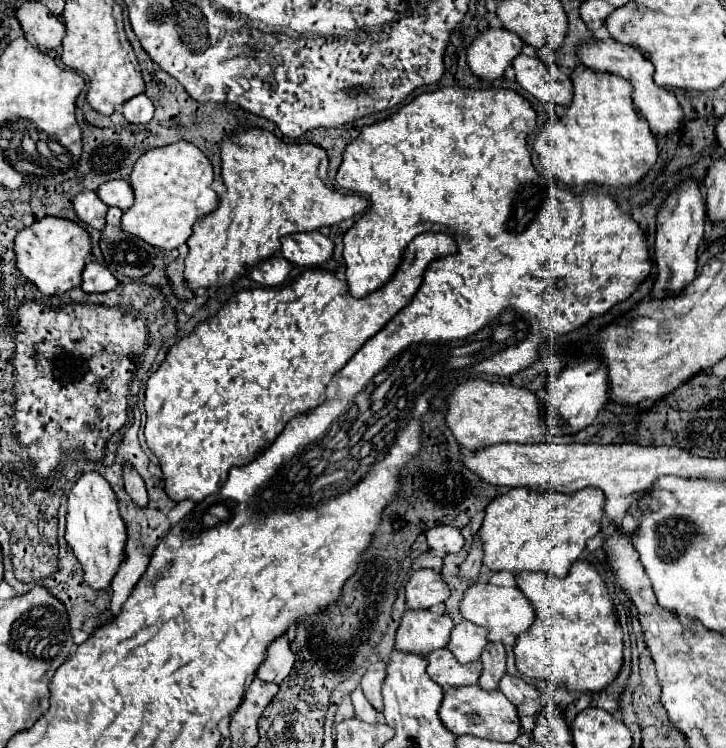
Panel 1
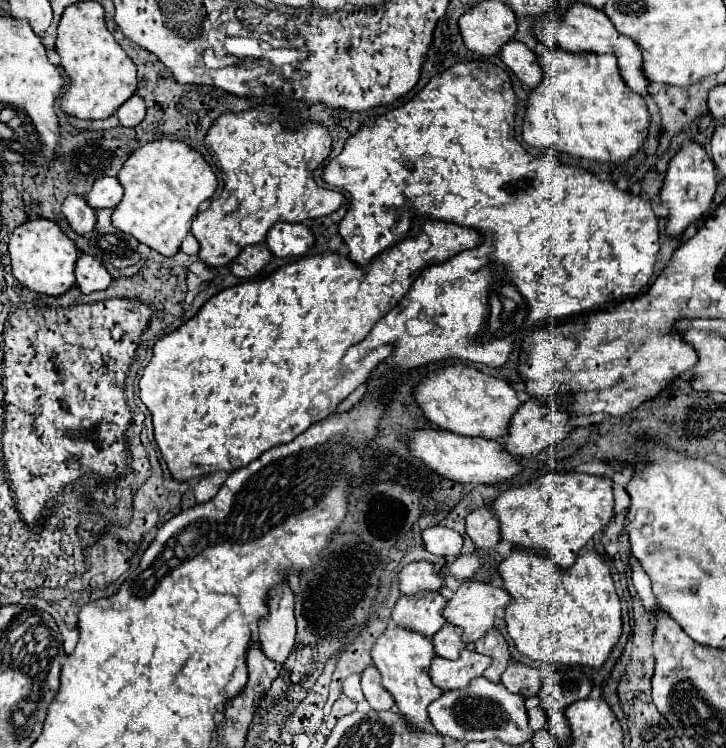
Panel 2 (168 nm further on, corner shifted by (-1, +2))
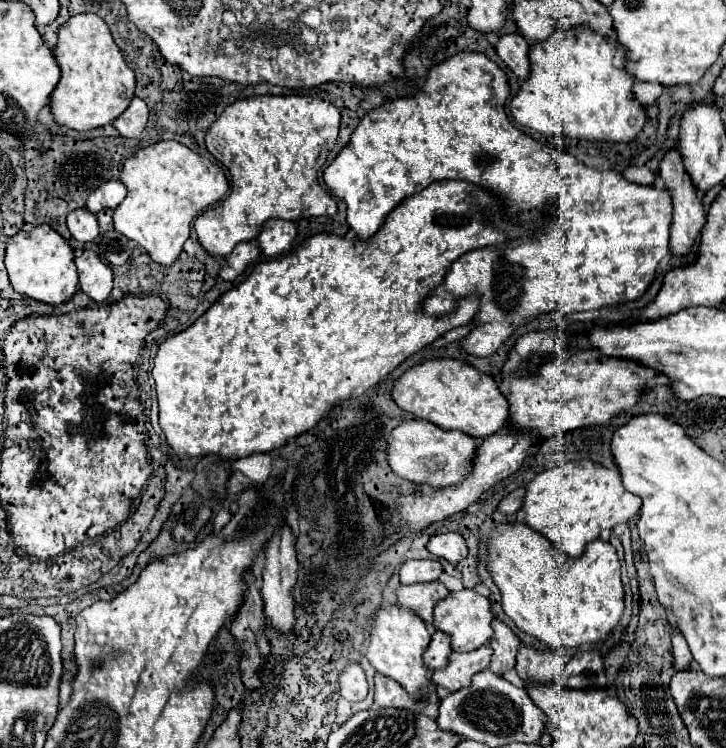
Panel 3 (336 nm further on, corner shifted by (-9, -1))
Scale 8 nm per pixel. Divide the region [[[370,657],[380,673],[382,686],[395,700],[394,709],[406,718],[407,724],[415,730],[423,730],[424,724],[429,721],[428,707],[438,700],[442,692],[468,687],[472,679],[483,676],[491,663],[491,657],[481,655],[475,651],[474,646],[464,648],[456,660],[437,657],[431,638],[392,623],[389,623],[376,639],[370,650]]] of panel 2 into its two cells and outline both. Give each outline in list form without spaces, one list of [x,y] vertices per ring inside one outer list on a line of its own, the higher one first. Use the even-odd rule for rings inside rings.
[[[389,623],[376,639],[370,657],[380,673],[382,686],[395,700],[394,709],[407,719],[412,729],[423,730],[424,724],[429,721],[429,705],[442,695],[441,689],[432,683],[429,675],[430,664],[435,657],[432,639]]]
[[[474,646],[460,652],[456,660],[435,656],[429,668],[429,675],[435,686],[442,692],[464,689],[472,679],[483,676],[491,663],[491,657],[481,655]]]

